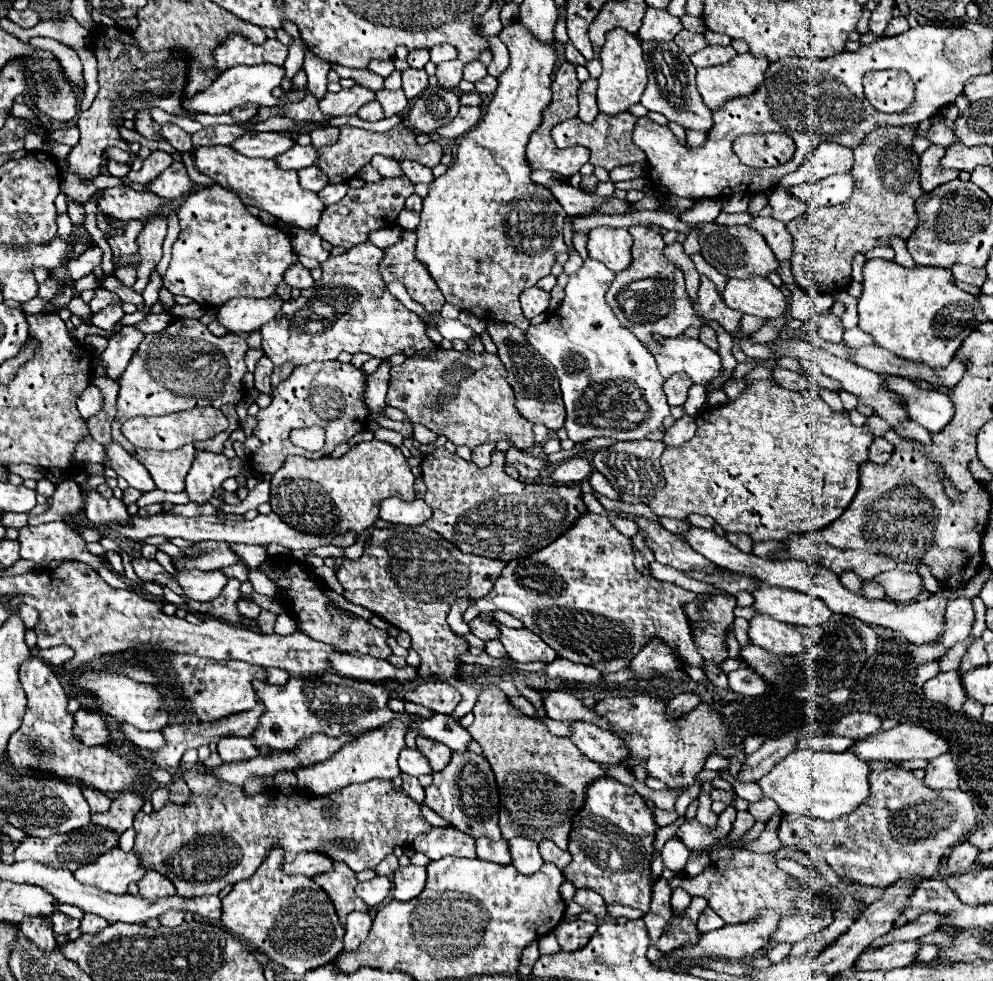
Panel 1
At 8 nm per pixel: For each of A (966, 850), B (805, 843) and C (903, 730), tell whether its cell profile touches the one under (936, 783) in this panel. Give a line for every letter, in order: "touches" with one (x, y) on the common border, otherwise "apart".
A: apart
B: touches (937, 789)
C: touches (938, 755)

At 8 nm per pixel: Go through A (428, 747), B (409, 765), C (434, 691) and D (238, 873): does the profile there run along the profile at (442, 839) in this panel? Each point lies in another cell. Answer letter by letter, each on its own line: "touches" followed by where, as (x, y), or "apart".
A: apart
B: apart
C: apart
D: touches (420, 834)

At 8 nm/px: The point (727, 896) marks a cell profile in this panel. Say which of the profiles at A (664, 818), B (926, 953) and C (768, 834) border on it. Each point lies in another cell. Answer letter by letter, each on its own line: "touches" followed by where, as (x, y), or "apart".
A: apart
B: apart
C: touches (753, 851)

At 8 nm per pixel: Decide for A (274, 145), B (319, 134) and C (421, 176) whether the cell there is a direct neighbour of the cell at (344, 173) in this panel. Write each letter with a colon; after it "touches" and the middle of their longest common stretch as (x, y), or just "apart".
A: apart
B: touches (334, 142)
C: touches (417, 162)

